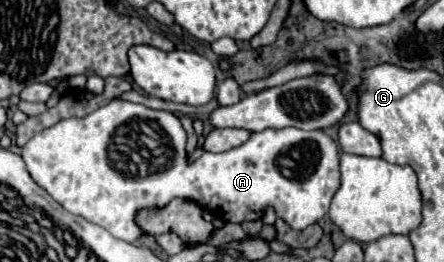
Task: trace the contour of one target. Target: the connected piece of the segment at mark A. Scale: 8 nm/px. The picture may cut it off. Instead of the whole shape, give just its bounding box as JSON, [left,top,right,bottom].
[21,100,339,242]

